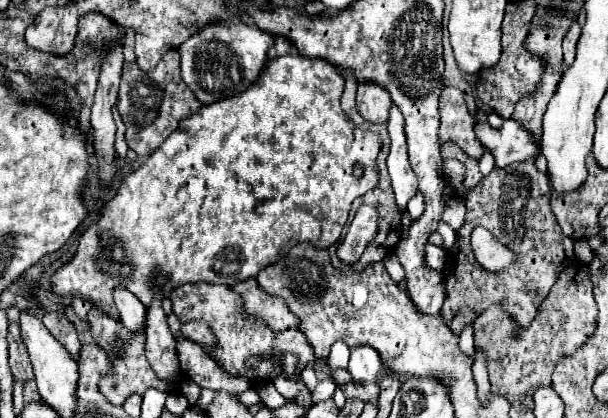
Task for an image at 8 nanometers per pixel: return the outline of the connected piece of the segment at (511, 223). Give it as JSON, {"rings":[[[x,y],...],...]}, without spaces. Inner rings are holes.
{"rings":[[[535,159],[509,165],[503,171],[491,171],[479,185],[475,185],[475,189],[469,189],[465,195],[467,217],[461,229],[457,229],[457,265],[445,269],[449,276],[445,283],[445,303],[439,313],[455,335],[461,335],[461,331],[491,305],[501,305],[517,327],[527,327],[535,319],[537,307],[547,297],[559,273],[575,263],[573,241],[561,233],[549,207],[549,195],[551,187],[547,185],[547,173],[537,171]],[[477,225],[489,229],[499,243],[511,249],[517,257],[516,263],[497,273],[475,266],[471,247],[465,243],[461,245],[461,239],[469,239],[469,233]]]}

